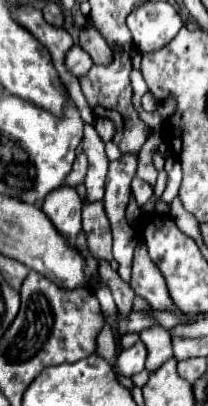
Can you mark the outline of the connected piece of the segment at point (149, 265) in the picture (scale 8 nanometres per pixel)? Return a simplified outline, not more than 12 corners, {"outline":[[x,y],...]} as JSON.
{"outline":[[140,240],[130,286],[152,308],[174,306],[164,276]]}

